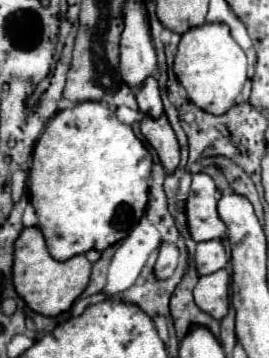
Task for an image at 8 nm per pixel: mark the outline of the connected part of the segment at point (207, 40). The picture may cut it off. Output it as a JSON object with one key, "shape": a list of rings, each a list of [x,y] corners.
{"shape":[[[203,24],[181,36],[173,72],[197,108],[213,116],[221,116],[239,100],[241,88],[247,80],[247,56],[231,38],[227,26]]]}

